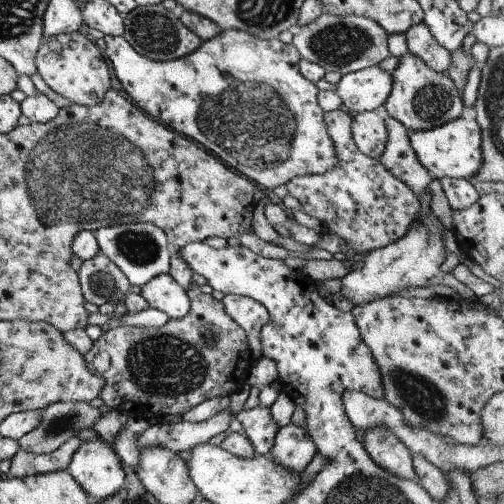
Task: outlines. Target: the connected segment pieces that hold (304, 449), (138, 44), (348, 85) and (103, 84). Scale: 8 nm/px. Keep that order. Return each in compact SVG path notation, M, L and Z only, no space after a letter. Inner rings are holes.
M290 422L278 429L271 452L279 465L302 473L317 453L317 448L304 426Z
M162 3L157 5L137 5L124 16L125 31L123 37L139 55L153 61L169 61L188 56L194 52L203 40L186 28L172 11L166 9Z
M378 65L341 75L335 91L342 99L343 108L353 115L378 110L390 96L392 75Z
M80 31L43 37L35 56L37 72L54 92L73 103L86 106L97 105L110 89L110 70L97 45L84 37Z

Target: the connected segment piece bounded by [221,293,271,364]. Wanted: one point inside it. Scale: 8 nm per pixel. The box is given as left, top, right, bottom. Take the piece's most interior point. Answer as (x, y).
(251, 315)

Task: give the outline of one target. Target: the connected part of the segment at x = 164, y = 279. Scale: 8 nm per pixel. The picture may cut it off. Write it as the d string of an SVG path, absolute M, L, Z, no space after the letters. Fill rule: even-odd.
M169 272L151 278L141 288L141 295L150 307L164 311L170 319L182 318L190 310L187 290Z

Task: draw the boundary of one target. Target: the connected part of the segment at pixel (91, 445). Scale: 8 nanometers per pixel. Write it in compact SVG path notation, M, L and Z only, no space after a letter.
M99 436L79 444L67 469L89 494L90 501L96 502L95 498L103 501L126 486L121 462L121 457Z

